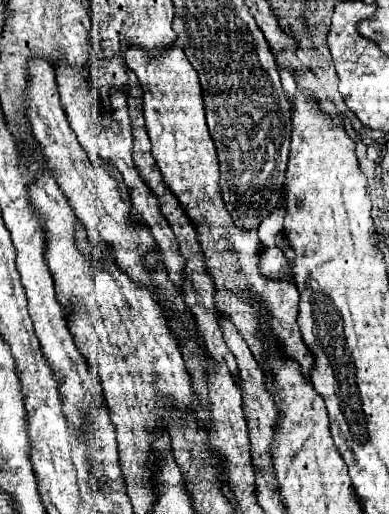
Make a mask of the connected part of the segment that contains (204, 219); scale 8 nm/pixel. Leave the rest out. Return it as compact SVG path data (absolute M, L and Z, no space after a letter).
M179 46L163 52L161 58L145 58L145 52L141 52L139 48L131 48L127 50L125 58L127 66L137 74L143 88L143 114L153 144L151 154L163 174L165 184L179 198L181 206L185 208L187 216L199 232L199 242L207 256L205 266L213 274L217 284L217 310L225 318L229 318L237 330L241 330L241 336L249 344L253 356L261 356L257 364L265 368L265 340L261 340L259 334L261 320L265 320L265 316L261 316L261 312L257 312L257 306L253 304L253 296L261 296L261 300L269 304L269 332L273 332L277 340L281 340L281 348L285 348L285 352L289 352L289 356L293 356L293 360L301 364L301 372L309 376L315 358L303 342L297 326L299 290L287 280L271 280L259 272L261 240L257 236L257 228L237 228L221 198L219 160L205 124L203 92L197 72L193 70Z

